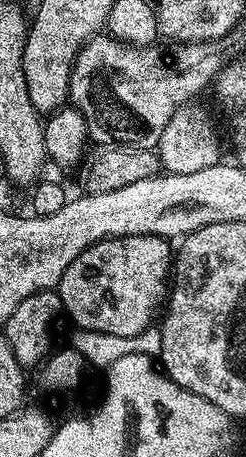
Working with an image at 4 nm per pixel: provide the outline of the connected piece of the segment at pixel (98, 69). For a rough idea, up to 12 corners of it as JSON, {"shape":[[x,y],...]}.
{"shape":[[218,43],[83,45],[69,104],[91,142],[154,149],[224,64]]}

